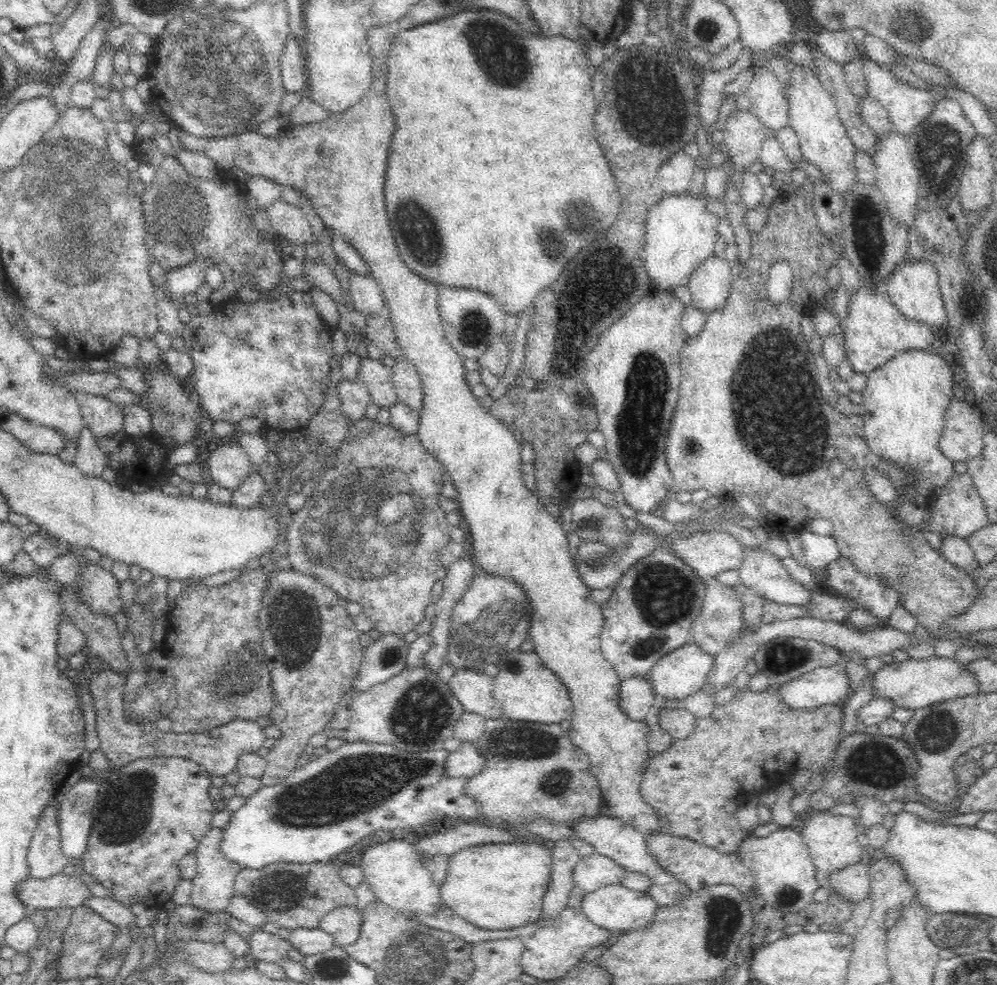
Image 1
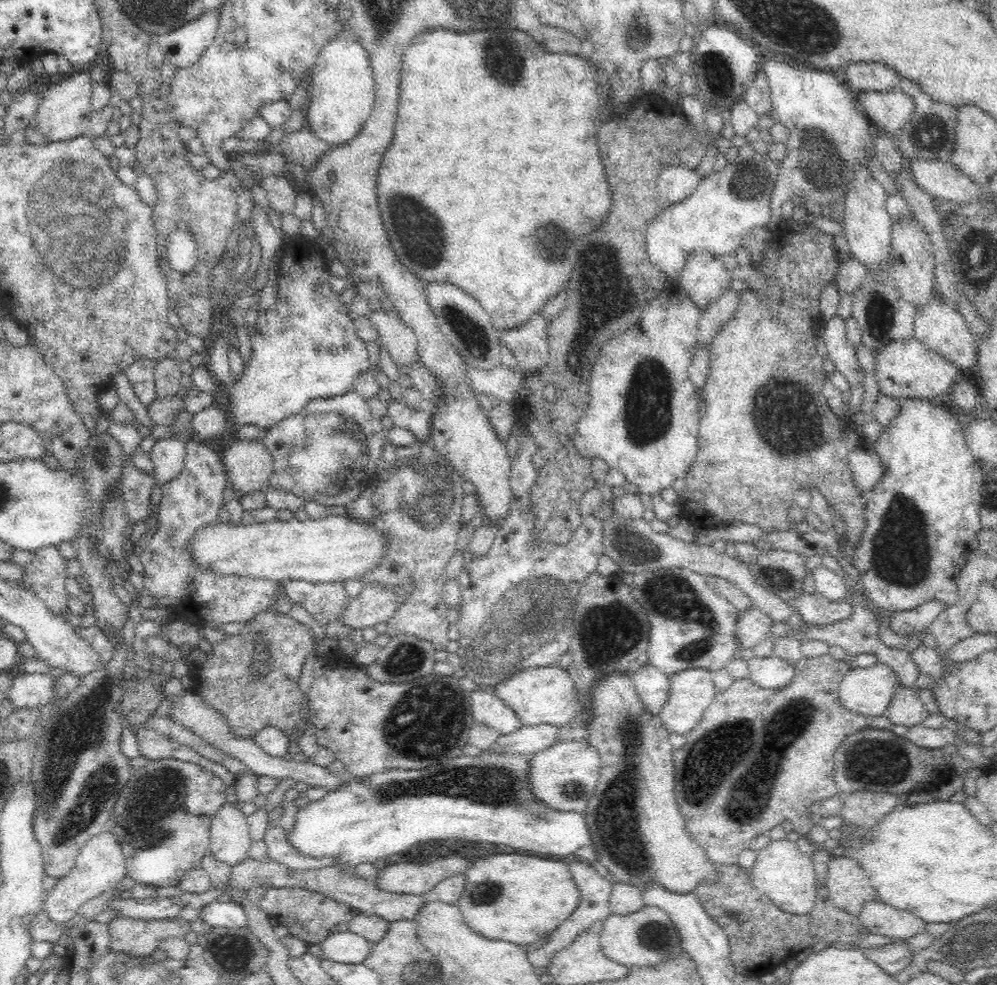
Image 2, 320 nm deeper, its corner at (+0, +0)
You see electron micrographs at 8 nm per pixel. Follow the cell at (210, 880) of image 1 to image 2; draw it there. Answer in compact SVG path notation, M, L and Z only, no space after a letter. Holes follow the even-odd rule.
M226 802L211 821L209 851L233 867L246 859L252 844L249 830L247 817L237 804Z

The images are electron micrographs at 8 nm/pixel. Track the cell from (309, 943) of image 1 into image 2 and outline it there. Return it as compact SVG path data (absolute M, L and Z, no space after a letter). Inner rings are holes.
M348 930L332 935L321 943L324 958L340 964L360 964L366 960L374 950L375 943Z

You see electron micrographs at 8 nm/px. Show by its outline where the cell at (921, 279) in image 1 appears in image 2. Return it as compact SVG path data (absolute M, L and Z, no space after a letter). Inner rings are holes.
M941 299L935 301L924 311L918 311L914 318L914 331L916 340L921 341L929 350L942 356L949 364L952 364L961 376L977 381L978 350L962 314L954 305Z

